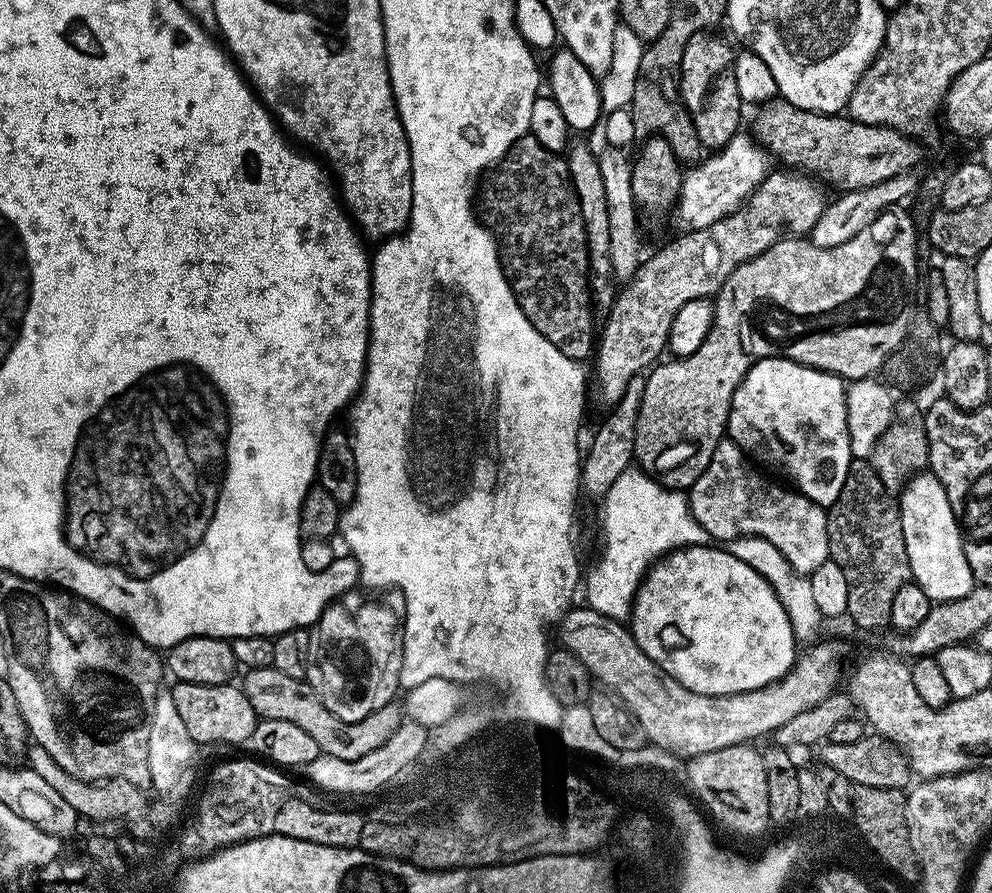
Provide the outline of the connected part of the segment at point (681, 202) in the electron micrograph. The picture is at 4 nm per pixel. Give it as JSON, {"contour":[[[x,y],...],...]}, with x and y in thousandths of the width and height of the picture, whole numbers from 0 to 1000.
{"contour":[[[743,150],[732,159],[730,166],[721,169],[718,175],[707,178],[701,186],[690,193],[690,203],[685,209],[685,223],[681,225],[679,243],[686,261],[708,258],[720,253],[724,244],[732,244],[741,237],[776,191],[775,176],[757,151]]]}

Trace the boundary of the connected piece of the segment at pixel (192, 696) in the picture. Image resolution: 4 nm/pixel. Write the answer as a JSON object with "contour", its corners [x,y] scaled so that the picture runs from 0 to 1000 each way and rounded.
{"contour":[[[180,764],[172,767],[171,774],[175,782],[175,795],[183,804],[192,826],[196,826],[199,834],[206,833],[243,833],[249,834],[252,822],[256,822],[259,809],[256,791],[248,782],[245,769],[231,764],[220,768],[200,768],[196,764]]]}

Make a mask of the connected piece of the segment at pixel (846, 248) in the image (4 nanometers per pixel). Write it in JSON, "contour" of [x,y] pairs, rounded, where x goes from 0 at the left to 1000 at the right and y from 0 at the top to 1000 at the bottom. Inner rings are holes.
{"contour":[[[907,235],[890,236],[877,253],[873,253],[863,265],[840,278],[826,278],[815,267],[787,267],[768,284],[764,284],[758,291],[744,298],[740,302],[740,307],[736,307],[736,311],[732,311],[732,316],[720,333],[718,356],[710,373],[710,382],[704,387],[704,392],[693,395],[689,400],[691,403],[677,403],[674,408],[662,406],[652,418],[653,427],[650,428],[649,434],[647,433],[645,439],[645,458],[639,486],[639,515],[646,527],[663,539],[669,546],[682,549],[697,546],[698,541],[712,526],[712,522],[716,522],[716,513],[720,513],[720,504],[724,499],[724,495],[731,492],[740,437],[744,437],[748,423],[756,414],[756,410],[760,410],[764,403],[771,403],[777,399],[791,399],[793,403],[810,408],[815,412],[823,412],[827,417],[839,417],[842,421],[855,428],[870,426],[890,413],[891,406],[903,398],[912,382],[916,380],[917,368],[921,362],[919,339],[923,336],[923,256],[925,255],[914,236],[913,239],[905,236]]]}

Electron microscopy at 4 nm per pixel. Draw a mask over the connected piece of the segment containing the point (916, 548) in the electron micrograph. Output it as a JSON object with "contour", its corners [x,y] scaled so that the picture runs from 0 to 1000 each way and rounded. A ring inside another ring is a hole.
{"contour":[[[939,527],[925,529],[906,552],[905,563],[918,648],[929,656],[941,674],[974,670],[982,657],[980,639],[970,611],[968,583],[958,567],[958,558],[954,558],[950,540]]]}

